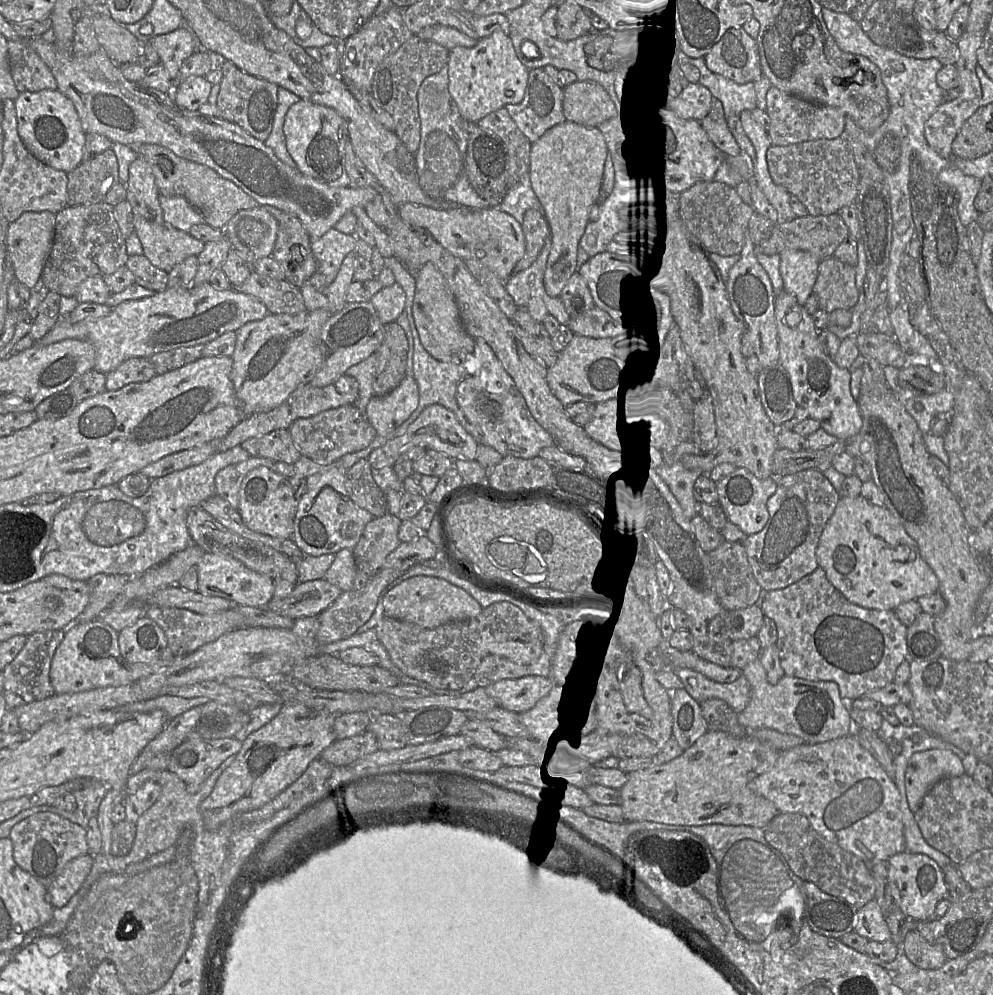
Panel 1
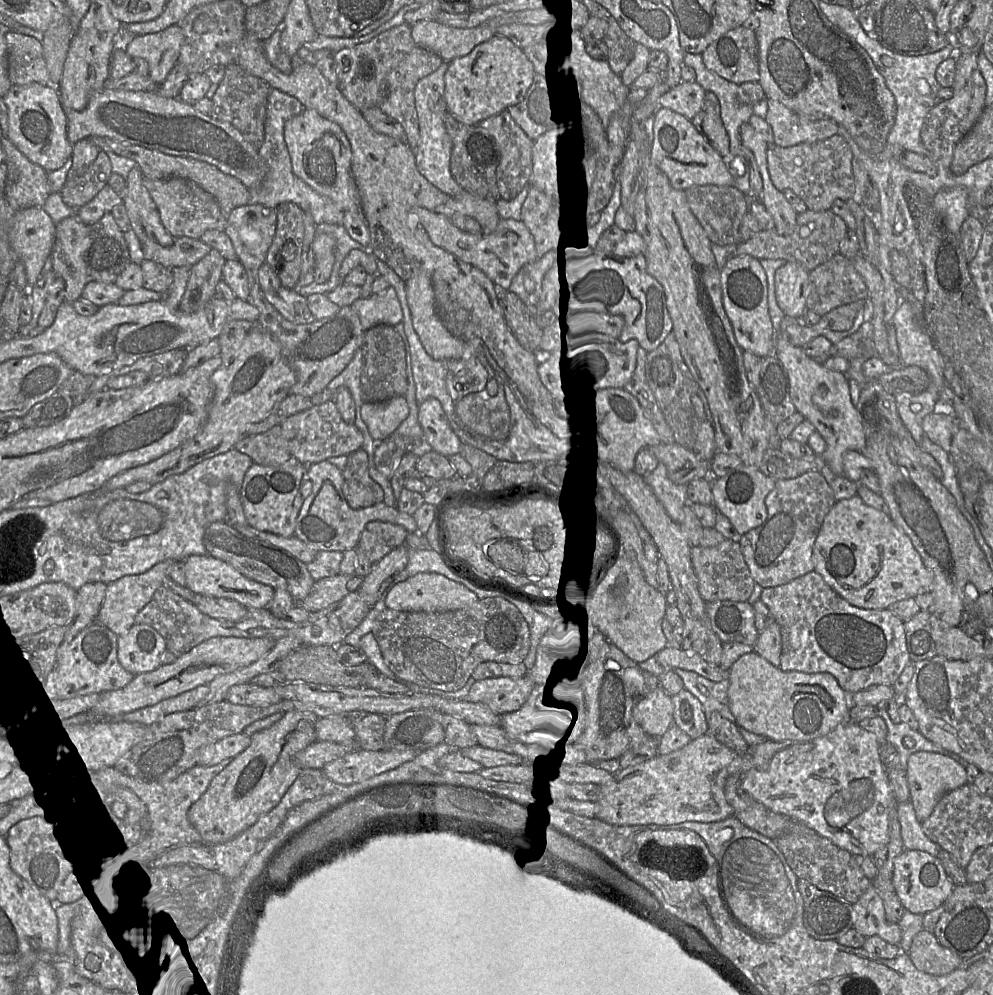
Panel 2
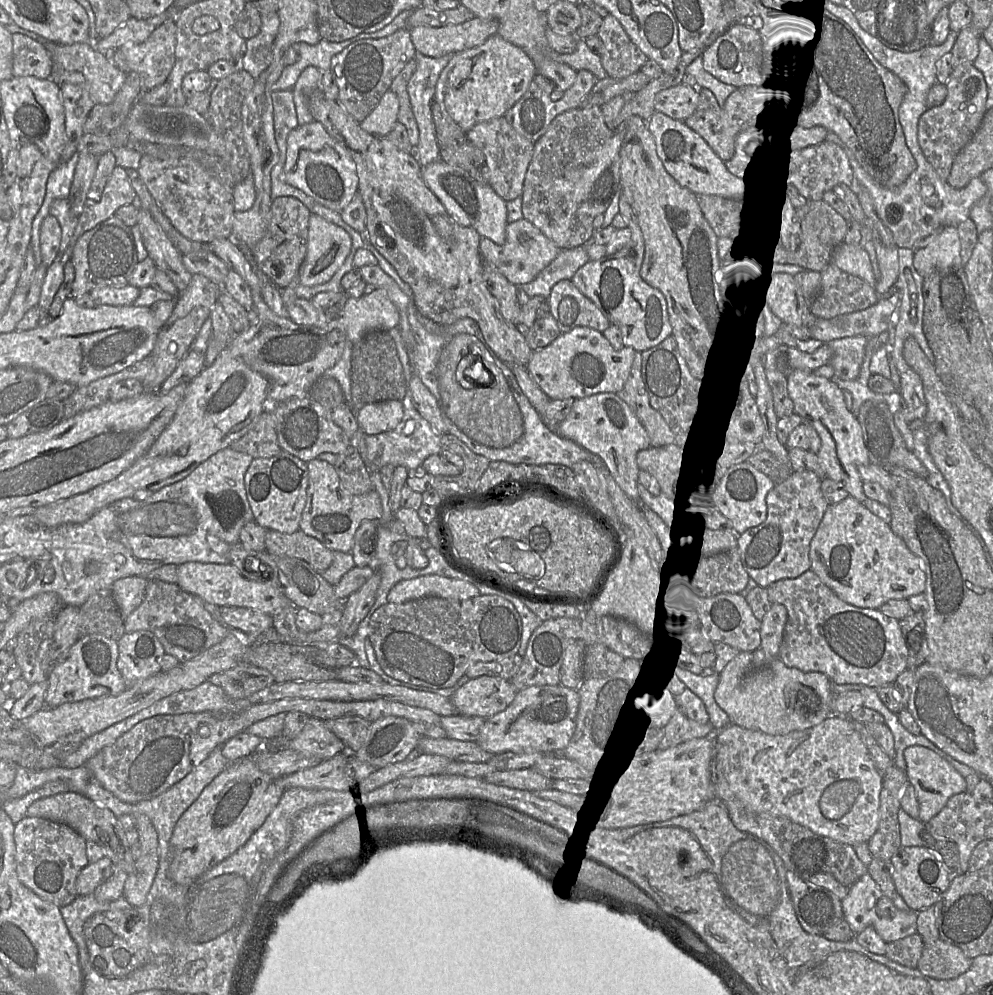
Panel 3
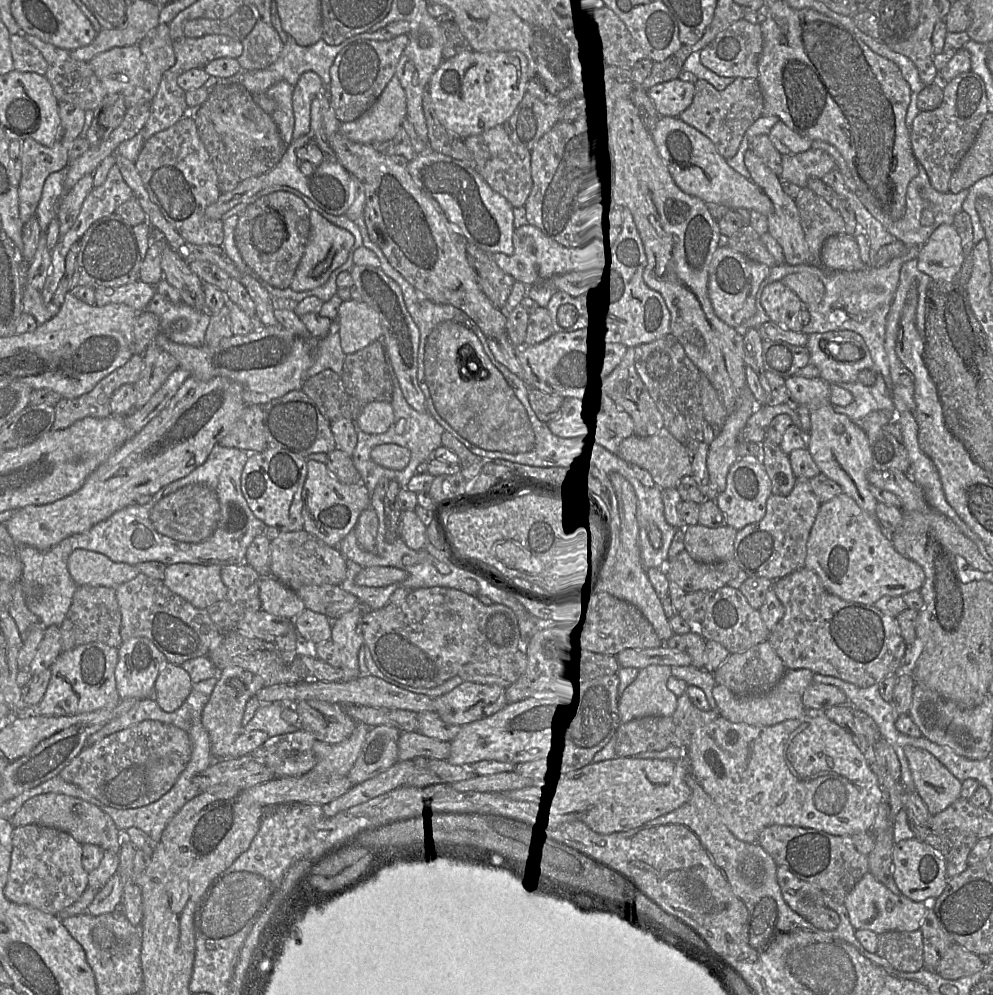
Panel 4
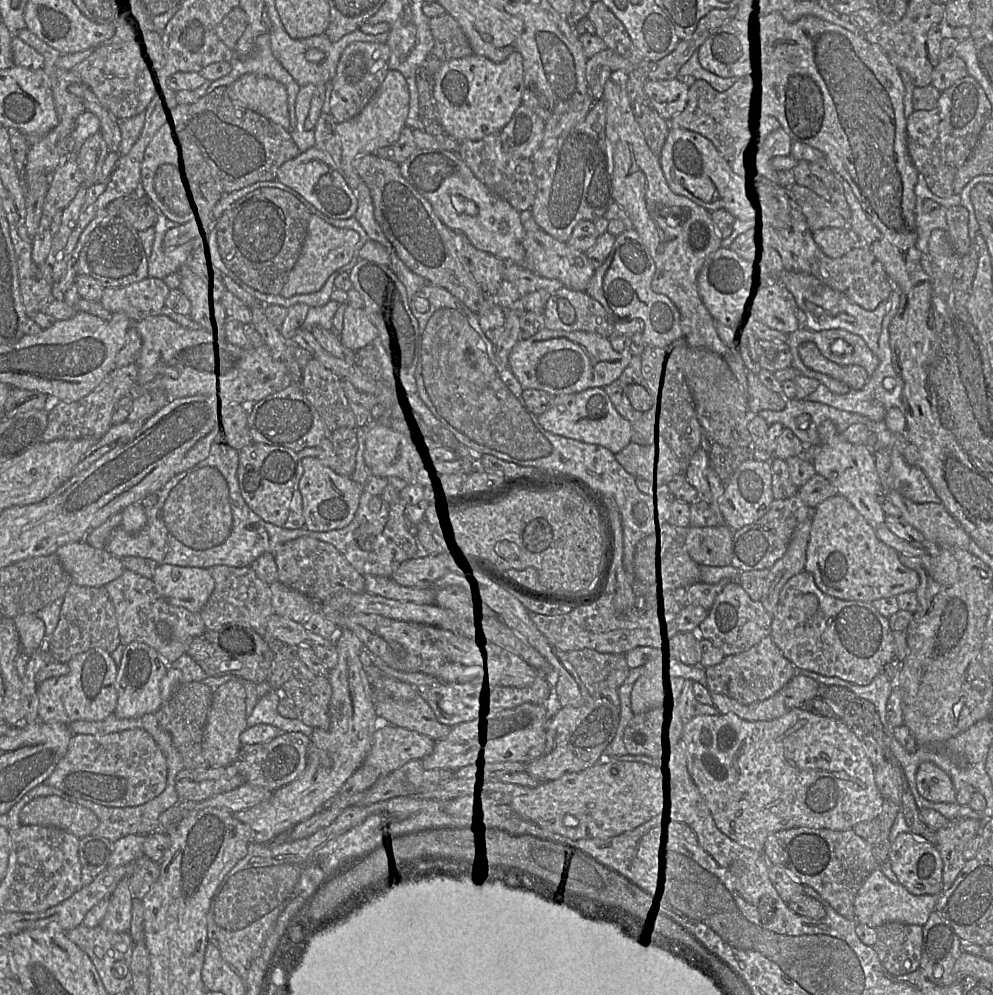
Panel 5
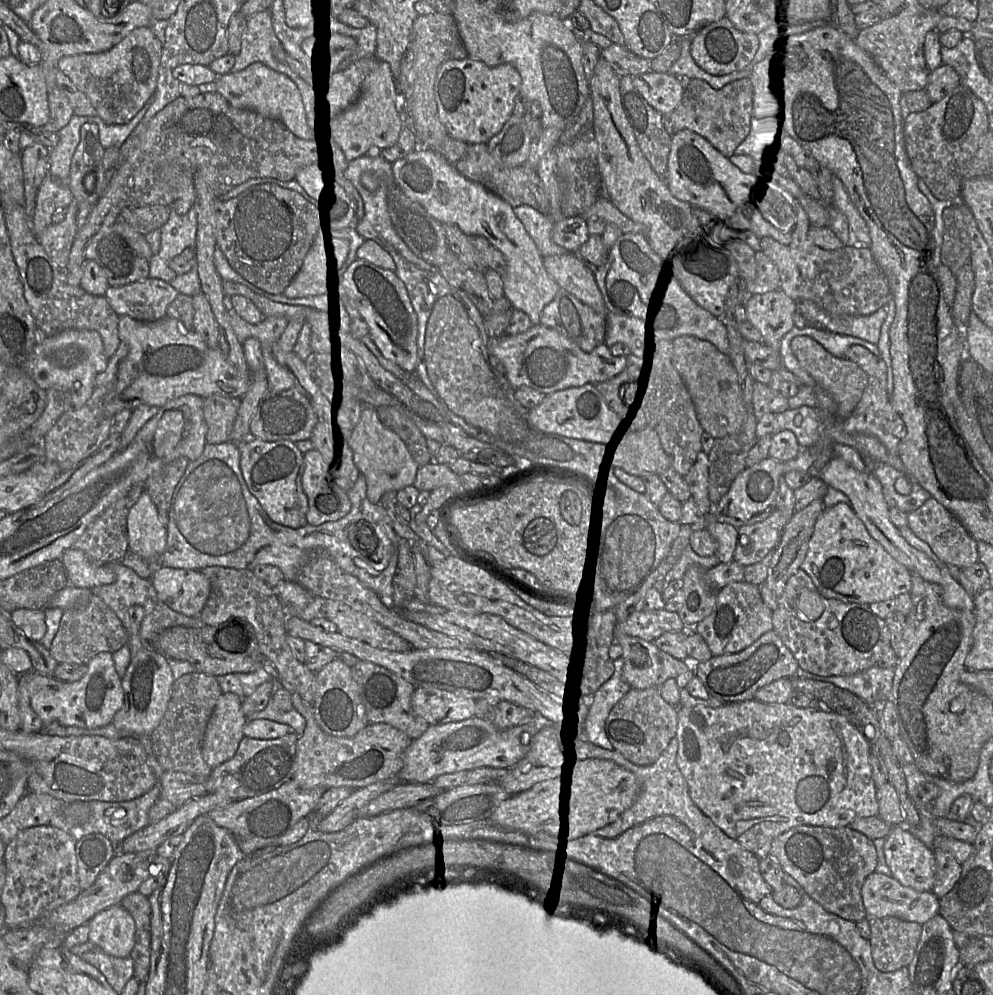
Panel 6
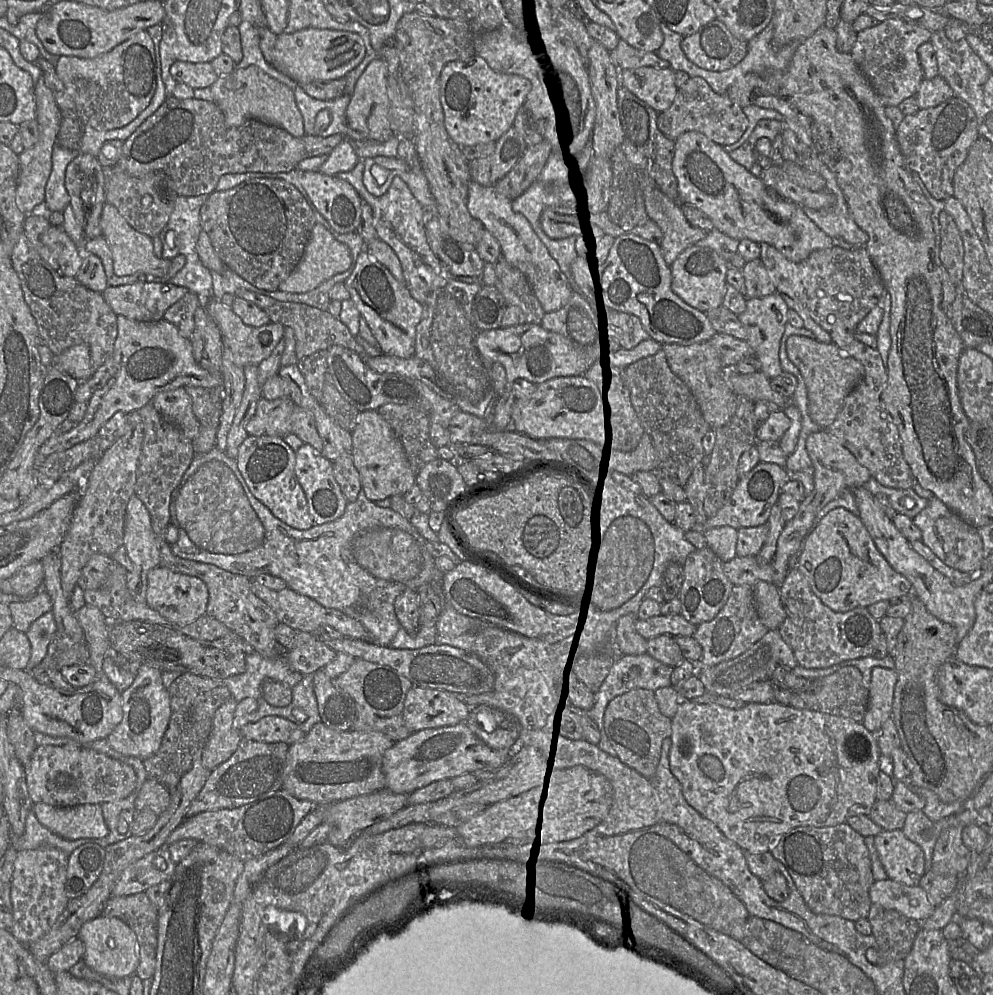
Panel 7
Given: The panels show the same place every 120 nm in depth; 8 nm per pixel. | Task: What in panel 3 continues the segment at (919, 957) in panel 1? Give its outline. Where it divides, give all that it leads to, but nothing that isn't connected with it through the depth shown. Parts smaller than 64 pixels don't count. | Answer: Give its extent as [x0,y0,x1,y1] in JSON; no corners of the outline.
[916,939,972,979]

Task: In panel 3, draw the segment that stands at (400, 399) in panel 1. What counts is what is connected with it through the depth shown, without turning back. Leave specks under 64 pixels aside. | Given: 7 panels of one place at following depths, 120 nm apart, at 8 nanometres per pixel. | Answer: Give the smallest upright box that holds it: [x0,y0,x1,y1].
[356,400,404,435]

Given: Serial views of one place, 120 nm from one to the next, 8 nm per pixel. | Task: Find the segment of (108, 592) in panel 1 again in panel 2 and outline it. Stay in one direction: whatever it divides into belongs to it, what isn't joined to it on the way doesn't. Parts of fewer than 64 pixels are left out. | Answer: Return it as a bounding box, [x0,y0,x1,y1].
[64,582,108,642]

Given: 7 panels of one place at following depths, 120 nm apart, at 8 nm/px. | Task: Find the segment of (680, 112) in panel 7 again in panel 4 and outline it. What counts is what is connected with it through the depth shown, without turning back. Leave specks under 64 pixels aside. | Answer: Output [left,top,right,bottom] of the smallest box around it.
[679,78,764,159]

